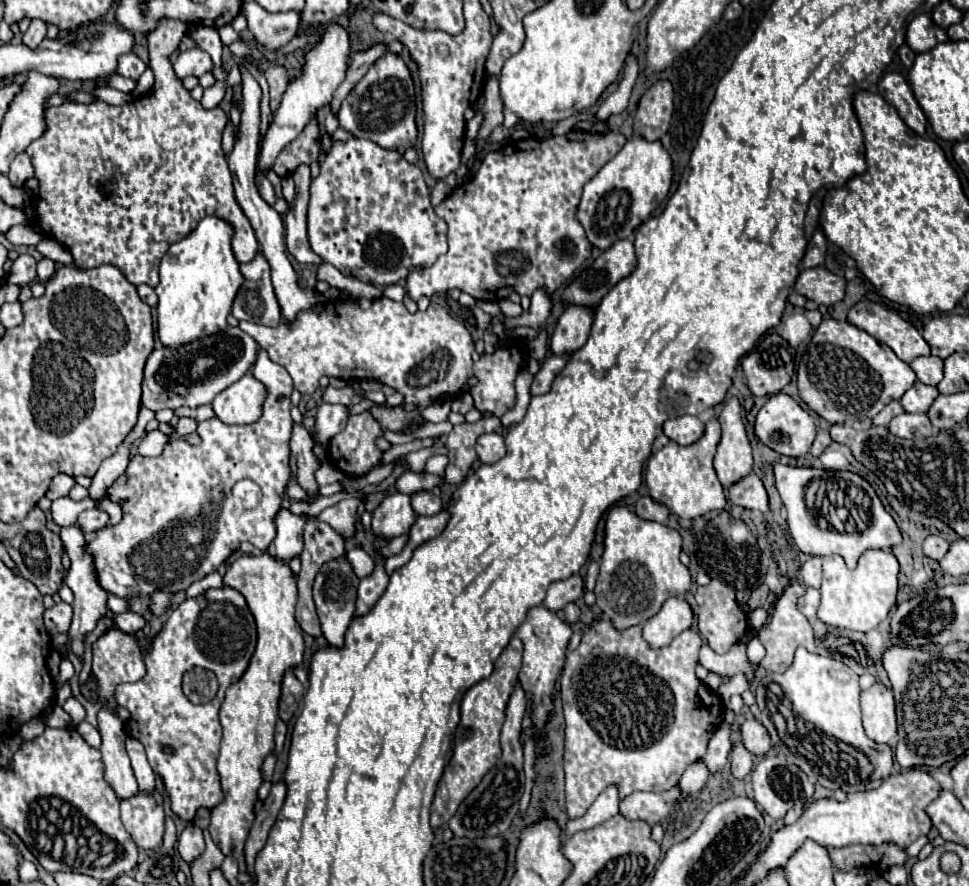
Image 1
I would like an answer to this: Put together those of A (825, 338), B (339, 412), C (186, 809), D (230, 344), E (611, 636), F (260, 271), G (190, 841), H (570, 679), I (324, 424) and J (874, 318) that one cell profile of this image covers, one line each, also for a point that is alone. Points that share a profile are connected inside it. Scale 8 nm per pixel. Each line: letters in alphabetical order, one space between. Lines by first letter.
A
B I
C
D
E H
F
G
J

